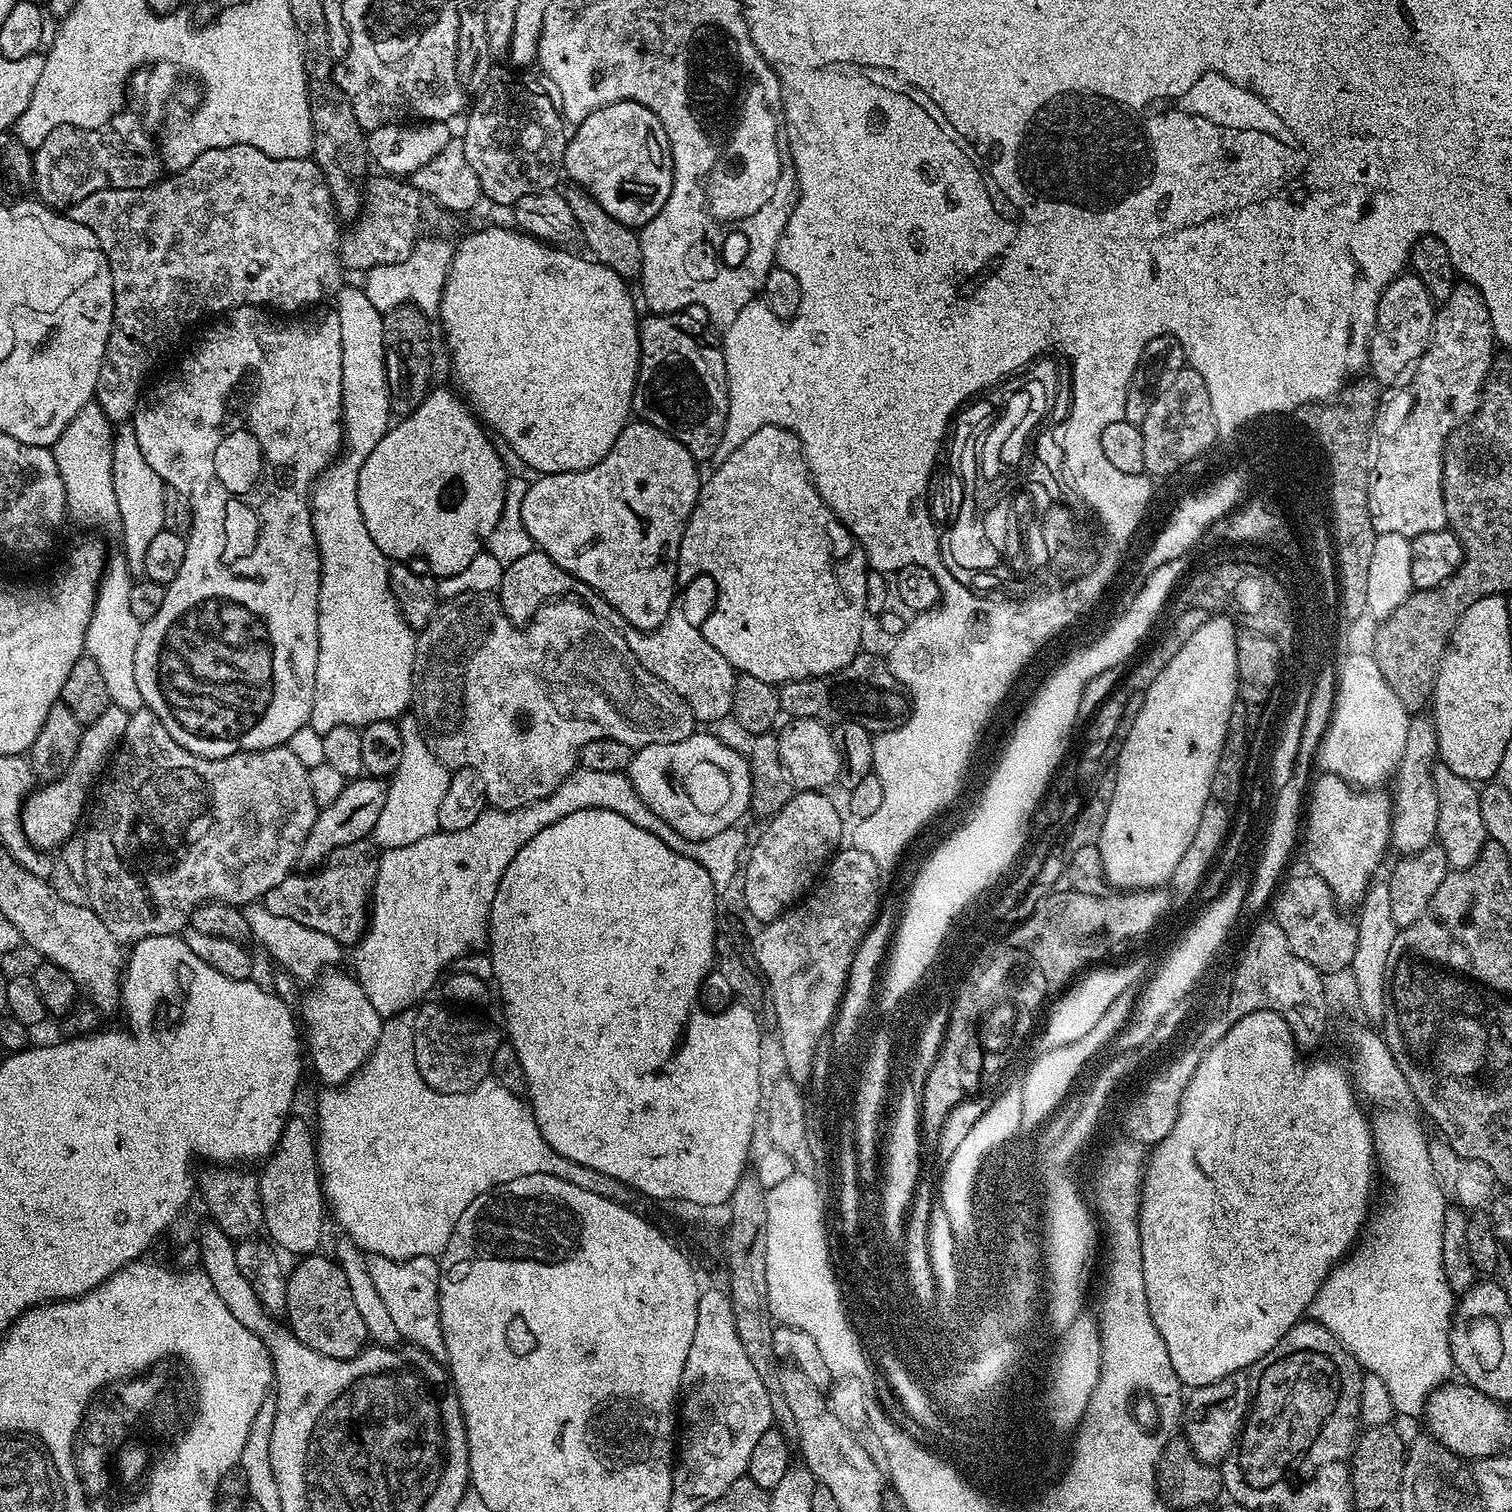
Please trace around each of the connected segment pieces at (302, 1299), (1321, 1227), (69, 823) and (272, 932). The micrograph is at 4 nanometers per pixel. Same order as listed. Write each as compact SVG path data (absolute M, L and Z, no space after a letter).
M320 1255L303 1257L292 1268L284 1307L286 1323L298 1342L310 1346L310 1350L326 1358L349 1360L364 1351L369 1343L366 1322L362 1322L362 1314L358 1314L354 1307L354 1298L350 1298L350 1282L346 1282L346 1274L342 1274L331 1255Z
M1255 1012L1246 1014L1246 1018L1238 1018L1238 1022L1198 1062L1198 1068L1182 1094L1173 1129L1151 1149L1147 1157L1140 1202L1142 1271L1146 1282L1146 1297L1150 1306L1150 1318L1154 1318L1154 1326L1158 1326L1162 1342L1166 1342L1170 1366L1174 1366L1174 1374L1178 1374L1181 1385L1188 1390L1201 1388L1235 1372L1251 1369L1258 1358L1270 1354L1270 1350L1274 1350L1274 1346L1282 1342L1284 1335L1305 1319L1322 1282L1349 1255L1354 1241L1361 1235L1369 1219L1372 1183L1378 1180L1376 1148L1372 1144L1373 1125L1360 1109L1361 1101L1349 1069L1332 1060L1324 1060L1320 1064L1320 1077L1316 1084L1300 1084L1296 1051L1298 1045L1292 1037L1290 1026L1276 1012Z
M115 706L108 707L102 714L102 718L98 718L94 723L84 728L84 733L78 746L78 754L74 758L72 765L68 767L68 771L58 780L41 783L39 787L25 799L24 811L20 814L20 821L24 826L24 833L28 839L28 843L31 844L33 848L37 850L49 850L48 848L60 850L69 839L77 835L78 830L76 830L76 827L80 824L80 815L83 814L84 803L88 800L88 787L91 786L92 779L94 779L103 768L105 771L110 757L117 751L120 741L124 739L129 715L129 712L121 708Z
M263 902L243 905L242 911L252 931L252 940L260 943L274 959L280 963L283 971L289 972L298 982L312 982L325 970L331 969L340 960L342 946L330 934L322 934L318 930L310 930L310 926L302 926L290 918L281 918L279 914L270 914Z

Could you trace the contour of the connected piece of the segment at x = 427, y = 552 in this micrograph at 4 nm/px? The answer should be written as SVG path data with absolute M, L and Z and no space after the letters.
M433 387L429 391L428 397L418 406L418 410L397 419L389 427L382 442L378 442L378 446L374 446L374 450L370 450L370 458L366 458L366 462L362 462L362 470L358 474L358 506L362 510L362 518L366 522L366 530L370 530L370 538L374 538L374 546L378 546L378 550L382 550L382 554L392 562L412 562L415 556L420 560L425 560L429 568L427 571L436 578L456 575L465 570L466 566L469 566L475 556L485 547L494 526L498 526L498 518L502 514L502 506L506 498L506 486L510 479L510 472L504 469L504 460L500 457L499 450L492 445L493 437L476 419L475 412L468 407L467 403L451 387L449 388Z

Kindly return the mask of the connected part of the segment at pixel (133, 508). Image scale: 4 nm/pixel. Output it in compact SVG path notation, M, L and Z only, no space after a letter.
M125 422L115 429L112 438L112 477L114 478L114 498L118 502L120 522L118 532L124 535L122 555L128 563L128 571L140 574L144 571L147 550L150 542L164 530L163 504L166 485L162 477L154 472L150 462L146 462L141 447L138 446L136 429L131 423Z

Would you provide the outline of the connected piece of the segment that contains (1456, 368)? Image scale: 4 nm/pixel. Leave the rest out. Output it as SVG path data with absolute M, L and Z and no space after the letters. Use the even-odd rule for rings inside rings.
M1467 282L1457 283L1455 290L1450 294L1450 298L1446 298L1436 308L1436 318L1432 321L1432 338L1428 342L1428 348L1422 354L1422 358L1416 361L1411 369L1410 377L1412 381L1401 390L1397 396L1392 396L1383 401L1382 410L1386 418L1384 426L1380 429L1380 435L1377 438L1377 454L1372 460L1372 477L1368 479L1368 505L1370 506L1370 522L1374 526L1377 534L1402 534L1409 538L1418 534L1430 534L1434 530L1442 530L1448 528L1448 519L1446 518L1446 502L1442 498L1442 472L1444 470L1444 454L1446 450L1438 450L1438 448L1449 447L1448 435L1459 426L1463 420L1471 421L1476 415L1477 408L1480 407L1480 394L1484 391L1486 381L1489 379L1490 373L1494 367L1492 361L1492 344L1494 348L1494 337L1492 335L1492 323L1490 322L1490 314L1486 310L1486 302L1482 298L1482 294L1473 284ZM1428 442L1432 446L1432 442L1436 444L1436 452L1434 454L1420 454L1420 446L1426 446L1428 450Z

